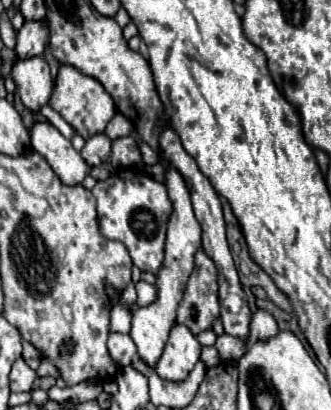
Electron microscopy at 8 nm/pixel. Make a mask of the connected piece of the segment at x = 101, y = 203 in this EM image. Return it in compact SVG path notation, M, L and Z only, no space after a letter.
M118 171L108 179L98 181L92 189L92 195L96 199L100 233L108 239L124 243L132 257L132 263L142 271L150 271L156 275L162 265L166 225L172 213L166 185L154 181L146 173Z

